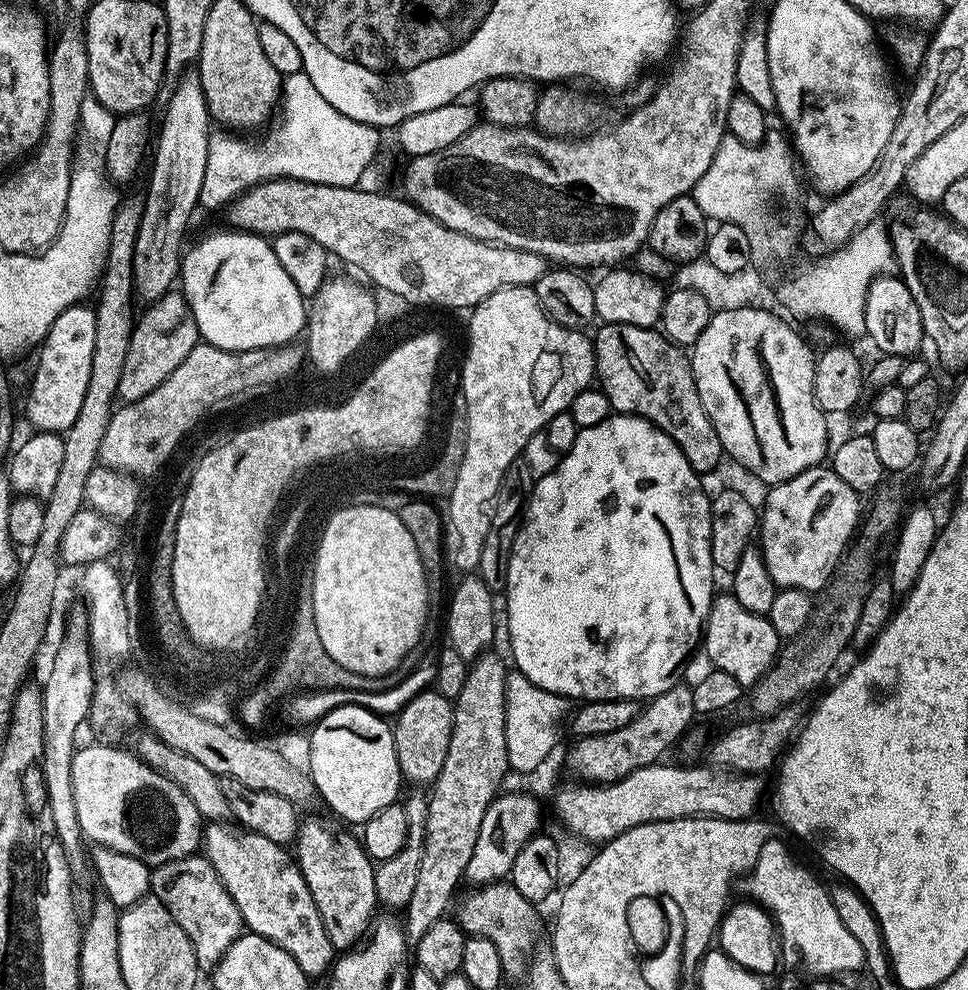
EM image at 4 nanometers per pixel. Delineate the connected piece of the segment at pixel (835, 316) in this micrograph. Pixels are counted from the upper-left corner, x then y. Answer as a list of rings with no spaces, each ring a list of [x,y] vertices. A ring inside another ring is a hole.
[[[849,242],[842,248],[821,255],[809,268],[804,268],[793,280],[788,280],[778,288],[779,303],[788,307],[789,317],[797,316],[800,320],[816,318],[819,315],[829,320],[840,332],[848,336],[861,336],[866,333],[866,298],[870,286],[881,276],[887,276],[896,268],[896,257],[892,254],[891,243],[884,244],[860,244],[861,242]]]

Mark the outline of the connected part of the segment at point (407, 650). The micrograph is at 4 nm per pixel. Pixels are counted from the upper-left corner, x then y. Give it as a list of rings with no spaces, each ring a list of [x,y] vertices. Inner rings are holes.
[[[374,505],[340,506],[324,522],[313,562],[314,622],[327,654],[348,672],[359,676],[384,676],[416,649],[428,620],[428,580],[422,562],[410,538],[410,530],[402,526],[399,511],[380,509]]]

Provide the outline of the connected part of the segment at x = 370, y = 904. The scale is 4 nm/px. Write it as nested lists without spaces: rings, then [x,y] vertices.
[[[304,818],[296,832],[294,859],[306,878],[306,886],[310,886],[318,914],[322,914],[326,938],[330,938],[337,950],[351,949],[371,929],[378,909],[374,886],[376,870],[374,862],[364,851],[363,843],[348,832],[331,828],[324,820]]]

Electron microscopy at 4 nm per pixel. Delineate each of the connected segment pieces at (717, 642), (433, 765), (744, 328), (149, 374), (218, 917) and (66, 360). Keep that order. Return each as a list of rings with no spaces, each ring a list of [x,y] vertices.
[[[731,594],[717,595],[713,599],[702,633],[702,652],[704,648],[705,654],[712,659],[712,668],[720,668],[733,678],[738,678],[740,684],[751,686],[757,684],[772,669],[781,647],[782,638],[767,616],[759,616],[746,610],[746,606],[742,606],[742,602],[738,602],[738,598]]]
[[[425,690],[416,693],[403,705],[400,717],[394,720],[392,737],[396,747],[396,757],[401,777],[405,781],[417,780],[420,786],[430,786],[438,778],[442,770],[442,762],[446,762],[446,750],[450,746],[452,733],[452,705],[441,692]]]
[[[762,308],[713,311],[706,330],[702,330],[698,342],[691,345],[690,348],[692,373],[694,374],[694,382],[698,386],[698,398],[702,398],[705,414],[713,423],[714,430],[717,431],[717,437],[721,439],[721,446],[726,453],[727,459],[737,460],[746,471],[753,472],[764,483],[764,486],[781,484],[806,470],[817,467],[823,461],[820,459],[823,456],[825,459],[830,452],[830,443],[828,444],[829,417],[821,410],[814,398],[814,370],[816,369],[817,353],[812,352],[811,346],[787,324],[789,321],[783,315],[781,315],[782,317],[778,315],[775,311]]]
[[[183,291],[167,292],[162,298],[151,301],[147,305],[148,313],[139,317],[132,330],[130,350],[126,354],[126,366],[122,366],[122,374],[118,382],[118,396],[121,401],[134,401],[146,397],[182,362],[186,356],[201,343],[200,331],[192,317],[190,306],[186,302]]]
[[[193,854],[186,858],[178,858],[174,862],[157,864],[152,868],[151,895],[170,910],[170,918],[186,930],[186,938],[194,946],[196,961],[201,970],[215,968],[217,962],[234,946],[236,939],[245,931],[244,919],[234,906],[234,898],[222,886],[212,863],[203,854]]]
[[[81,302],[70,306],[66,310],[62,310],[62,314],[58,314],[58,318],[54,318],[54,322],[48,327],[48,333],[44,339],[44,343],[39,345],[38,353],[40,357],[36,360],[36,373],[32,376],[32,389],[28,392],[28,420],[31,426],[37,432],[58,432],[65,433],[70,426],[74,426],[74,418],[78,418],[78,410],[82,410],[82,398],[86,398],[86,386],[90,386],[90,362],[94,362],[94,326],[96,325],[96,309],[87,303]]]

